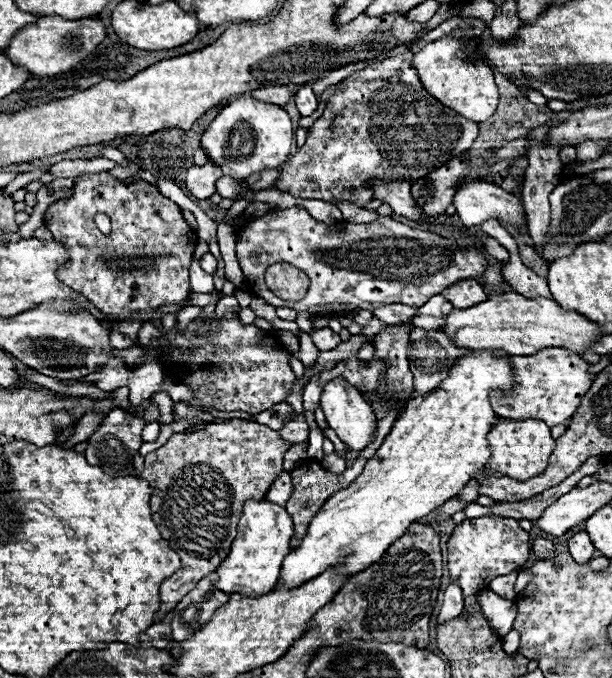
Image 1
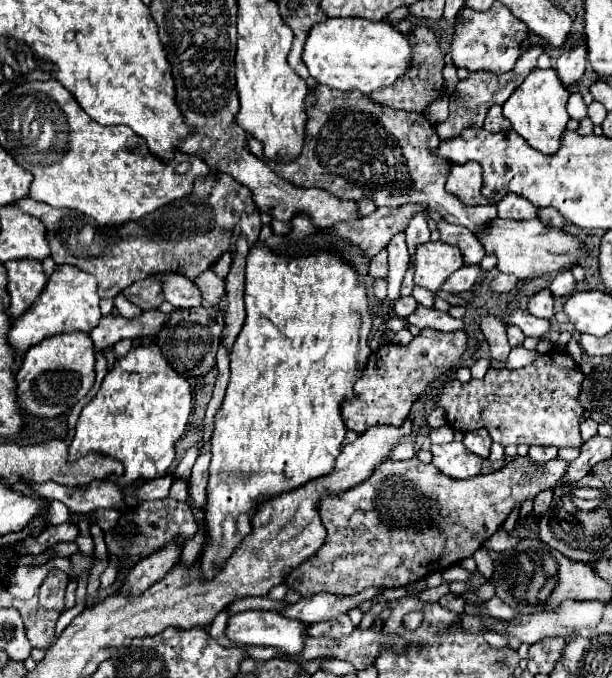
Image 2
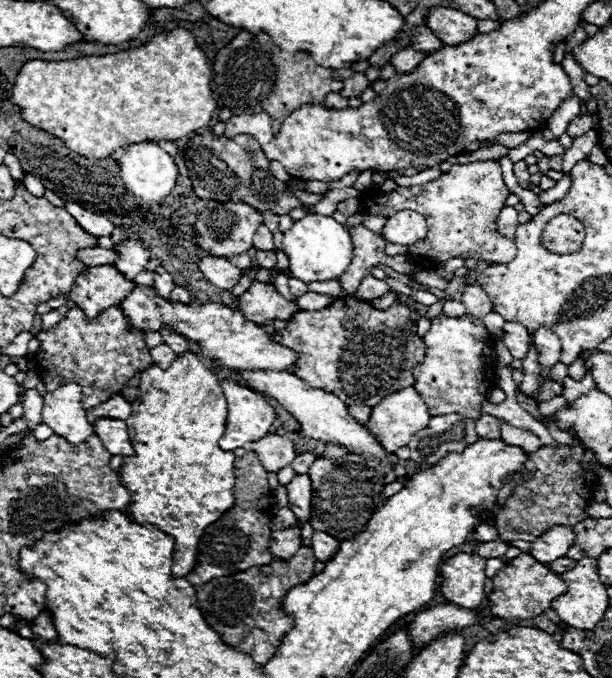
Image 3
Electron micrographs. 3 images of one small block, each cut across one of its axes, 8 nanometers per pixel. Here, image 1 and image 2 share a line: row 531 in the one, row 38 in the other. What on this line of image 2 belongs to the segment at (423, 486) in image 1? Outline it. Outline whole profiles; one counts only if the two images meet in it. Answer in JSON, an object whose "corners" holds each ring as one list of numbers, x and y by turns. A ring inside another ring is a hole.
{"corners":[[328,18,310,30,302,60,318,84,344,92,360,90,362,94,372,94,378,88,392,86,410,70,412,48,408,38,384,20,368,22,366,18]]}

